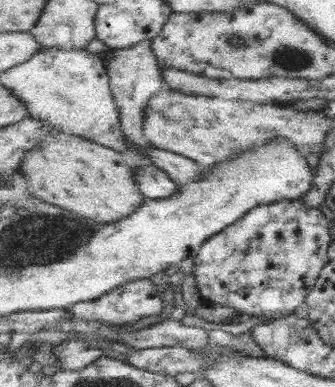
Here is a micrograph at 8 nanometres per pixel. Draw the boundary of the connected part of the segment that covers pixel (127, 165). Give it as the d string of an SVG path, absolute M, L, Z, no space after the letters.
M51 133L39 147L31 149L20 165L31 179L31 191L51 205L71 209L94 222L111 223L129 217L145 203L130 158L119 150L75 135Z

